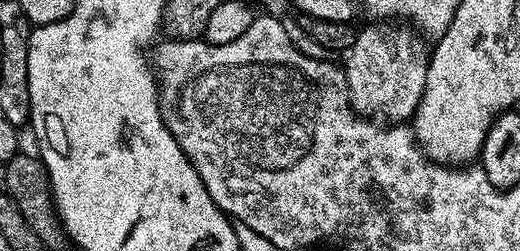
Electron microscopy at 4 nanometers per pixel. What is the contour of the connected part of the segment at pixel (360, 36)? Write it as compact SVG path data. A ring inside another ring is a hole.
M389 21L372 23L365 28L361 27L355 34L353 45L345 52L343 68L346 73L346 85L349 89L352 107L359 114L380 117L385 115L393 123L410 120L424 95L425 78L430 63L430 48L424 36L417 32L412 26L393 25Z

